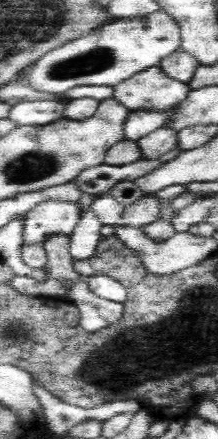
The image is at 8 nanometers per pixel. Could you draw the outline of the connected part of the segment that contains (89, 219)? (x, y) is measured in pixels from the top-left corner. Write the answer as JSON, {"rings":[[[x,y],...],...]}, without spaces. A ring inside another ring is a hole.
{"rings":[[[93,204],[81,212],[74,230],[69,251],[71,258],[79,259],[93,255],[103,240],[104,231],[107,231],[105,225],[99,221],[99,215]]]}

